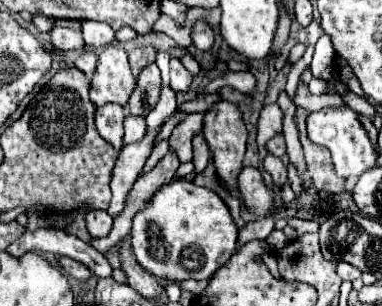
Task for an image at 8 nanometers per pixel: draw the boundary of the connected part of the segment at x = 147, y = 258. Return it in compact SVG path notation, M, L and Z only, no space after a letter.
M178 179L164 185L132 225L132 251L136 261L154 277L166 281L210 279L236 251L238 229L226 203L206 187Z

